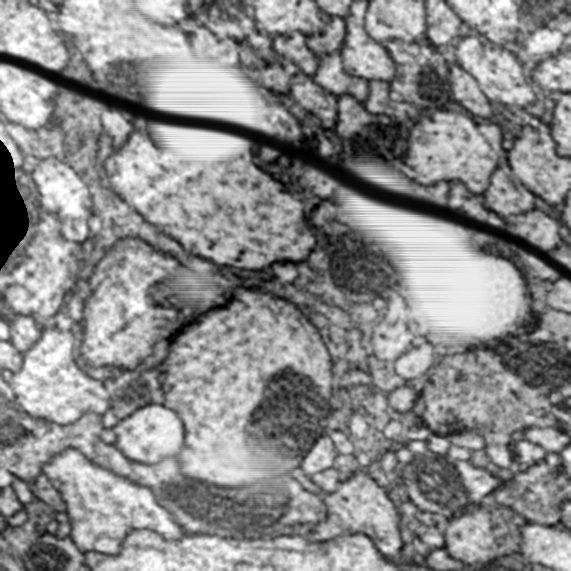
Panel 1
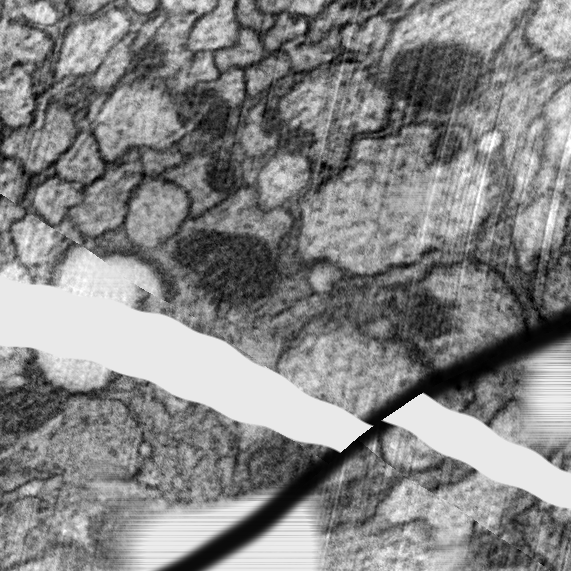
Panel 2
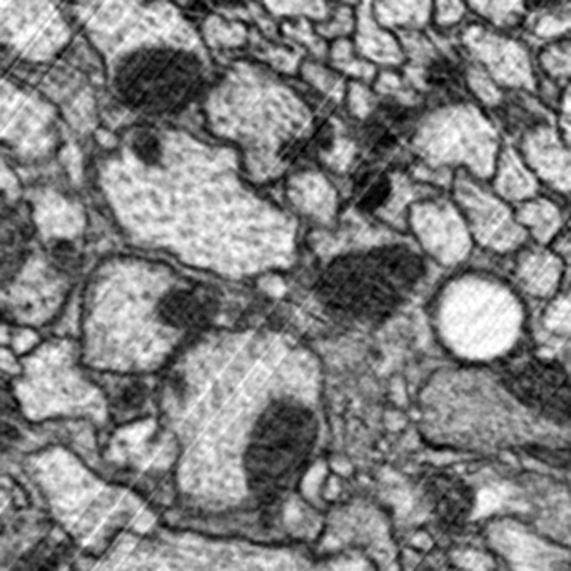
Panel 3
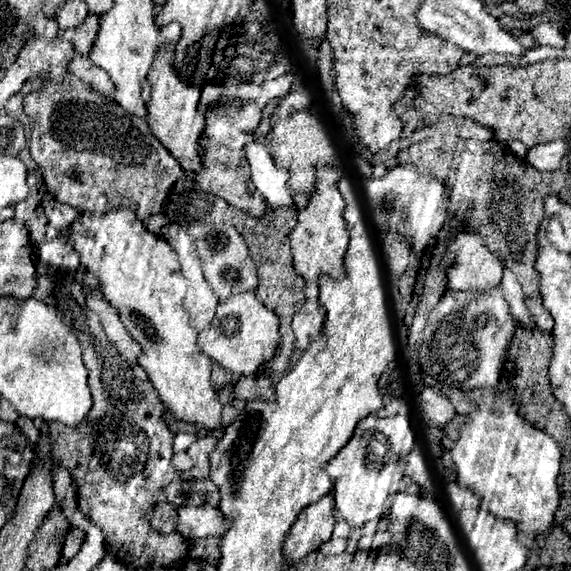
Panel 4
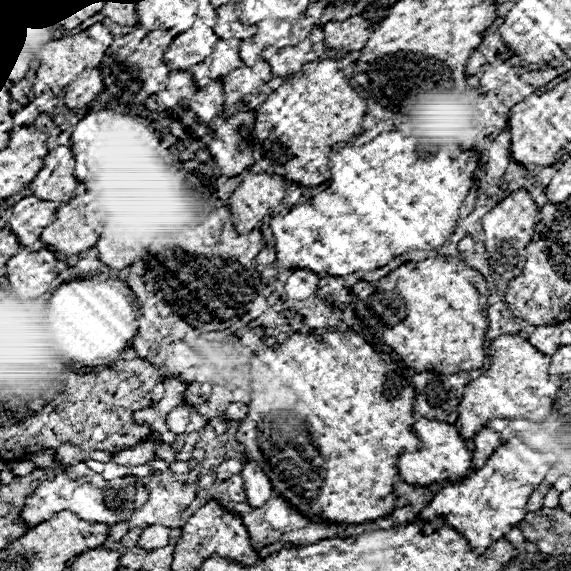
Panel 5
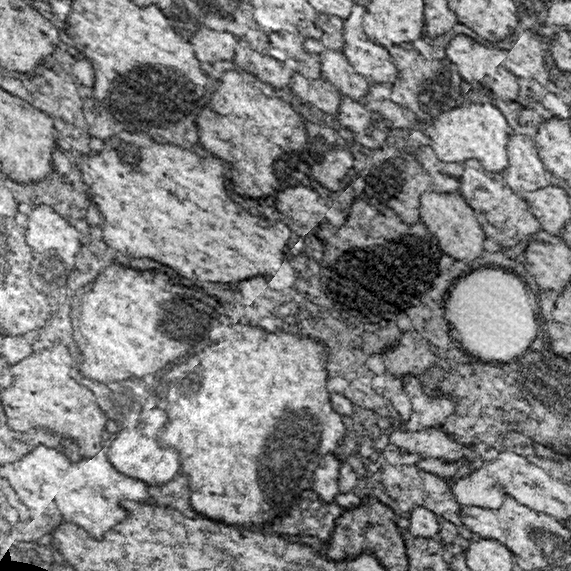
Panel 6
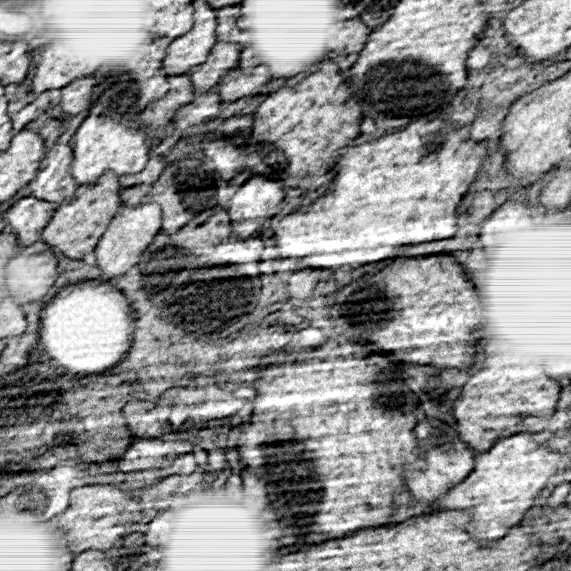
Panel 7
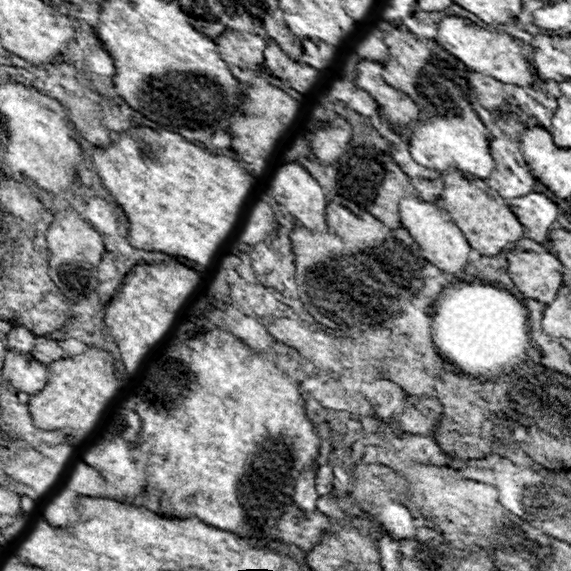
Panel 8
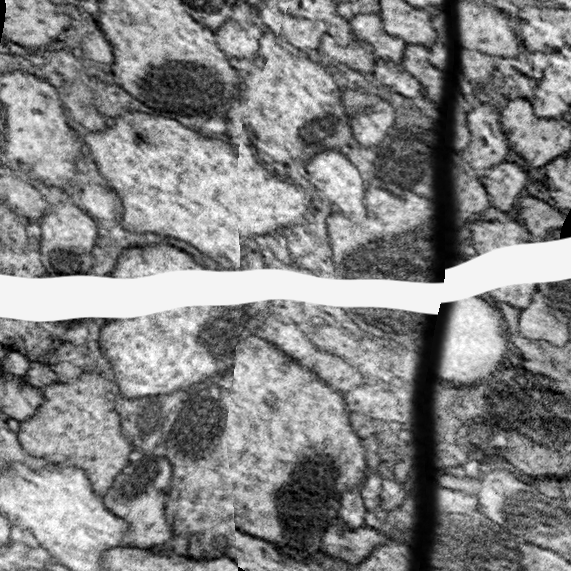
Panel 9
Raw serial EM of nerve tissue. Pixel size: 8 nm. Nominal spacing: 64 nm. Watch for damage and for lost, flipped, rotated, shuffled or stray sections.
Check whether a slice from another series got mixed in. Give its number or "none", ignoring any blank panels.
4

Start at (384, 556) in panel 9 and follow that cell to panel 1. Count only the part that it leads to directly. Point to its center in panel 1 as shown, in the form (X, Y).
(360, 506)

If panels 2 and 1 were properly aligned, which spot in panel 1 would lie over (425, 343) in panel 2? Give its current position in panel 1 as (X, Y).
(182, 315)

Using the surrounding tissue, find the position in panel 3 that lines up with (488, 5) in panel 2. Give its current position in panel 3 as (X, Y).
(107, 11)

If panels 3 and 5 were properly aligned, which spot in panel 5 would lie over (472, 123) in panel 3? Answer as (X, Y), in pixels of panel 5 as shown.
(98, 123)

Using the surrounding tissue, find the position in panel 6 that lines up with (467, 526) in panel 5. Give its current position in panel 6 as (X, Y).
(114, 515)

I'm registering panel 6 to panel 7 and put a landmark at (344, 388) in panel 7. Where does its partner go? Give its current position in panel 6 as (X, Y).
(237, 377)

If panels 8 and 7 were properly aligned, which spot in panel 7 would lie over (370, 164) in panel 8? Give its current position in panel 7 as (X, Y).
(185, 174)

